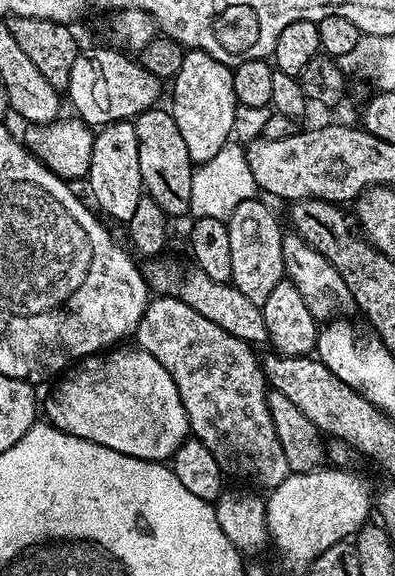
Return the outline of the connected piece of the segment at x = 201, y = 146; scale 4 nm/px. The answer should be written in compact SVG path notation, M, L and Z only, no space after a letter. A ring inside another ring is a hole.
M189 49L182 60L182 68L178 68L172 86L172 103L170 109L174 116L174 124L178 124L178 132L182 132L182 140L186 140L186 148L190 151L193 163L199 164L210 160L233 137L235 128L235 112L238 107L234 96L233 67L214 60L204 50Z

